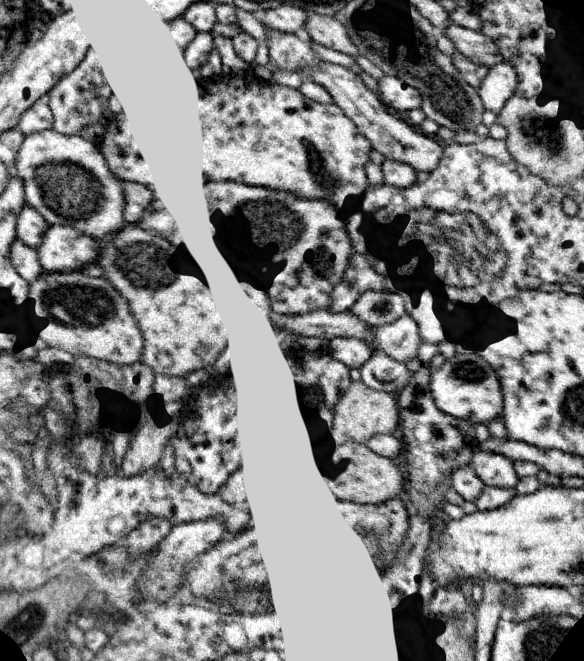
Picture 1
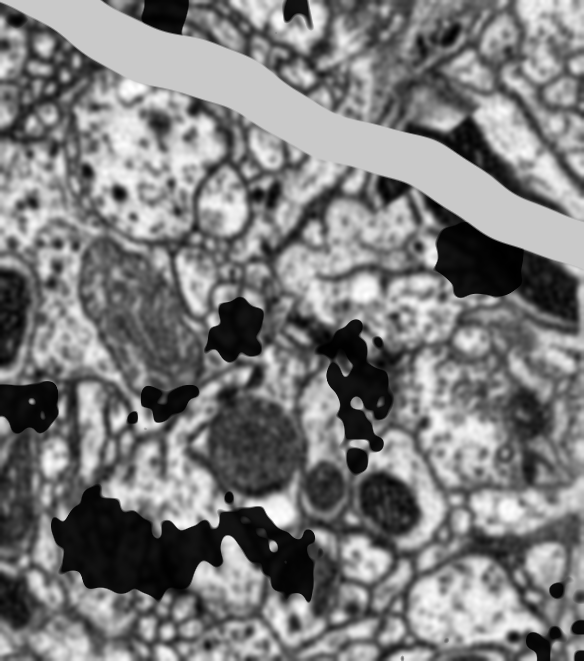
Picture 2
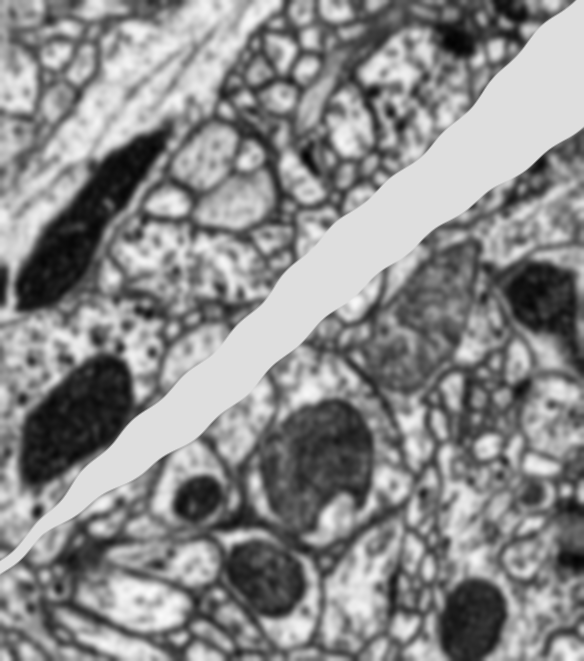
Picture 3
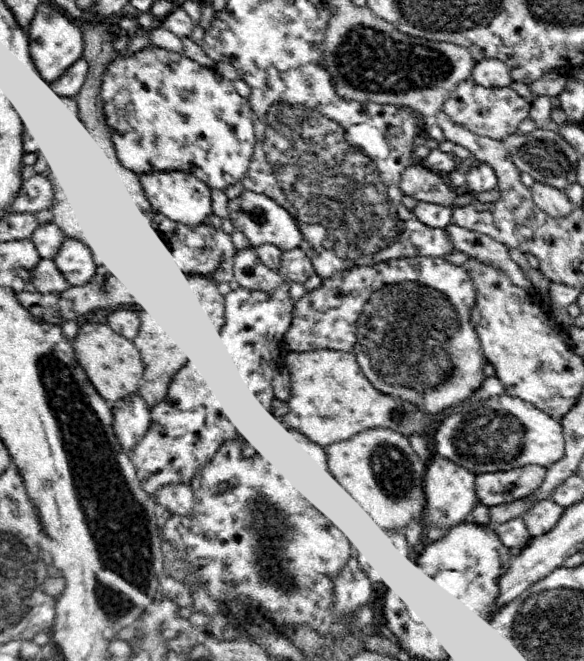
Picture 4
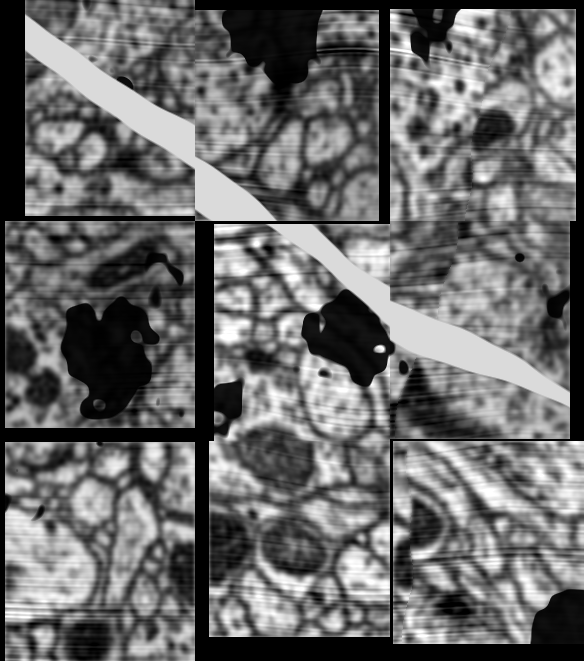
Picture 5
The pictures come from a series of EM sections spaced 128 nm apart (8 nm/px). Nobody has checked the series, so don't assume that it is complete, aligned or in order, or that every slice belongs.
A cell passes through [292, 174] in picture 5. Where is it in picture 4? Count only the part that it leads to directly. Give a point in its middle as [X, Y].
[22, 254]

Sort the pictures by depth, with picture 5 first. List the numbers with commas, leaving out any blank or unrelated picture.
5, 3, 4, 2, 1

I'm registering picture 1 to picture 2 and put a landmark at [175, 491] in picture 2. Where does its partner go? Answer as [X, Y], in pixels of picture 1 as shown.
[288, 137]

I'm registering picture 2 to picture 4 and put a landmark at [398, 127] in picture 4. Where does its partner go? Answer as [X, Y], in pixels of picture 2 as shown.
[59, 348]

